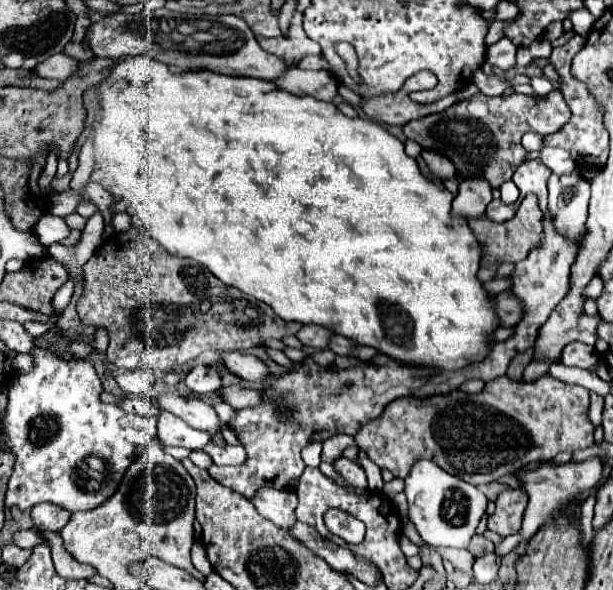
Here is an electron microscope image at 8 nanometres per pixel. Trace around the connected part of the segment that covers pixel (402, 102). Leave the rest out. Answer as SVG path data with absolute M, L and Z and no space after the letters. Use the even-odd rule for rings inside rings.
M475 84L465 86L463 90L445 96L443 100L437 100L433 104L413 104L407 96L407 92L399 92L399 94L385 94L379 98L371 98L371 100L363 100L363 110L369 118L373 118L375 122L383 122L383 124L407 124L411 120L441 112L445 108L449 108L451 104L459 102L459 100L467 100L473 94L479 94L479 88Z

